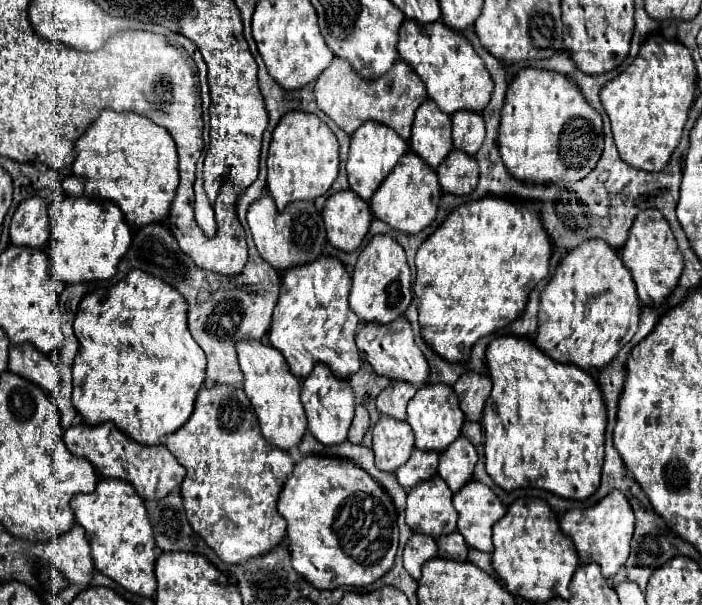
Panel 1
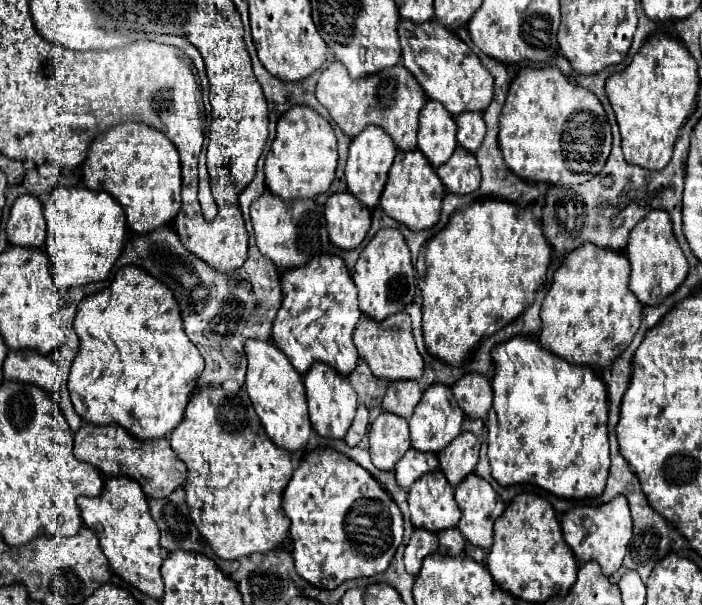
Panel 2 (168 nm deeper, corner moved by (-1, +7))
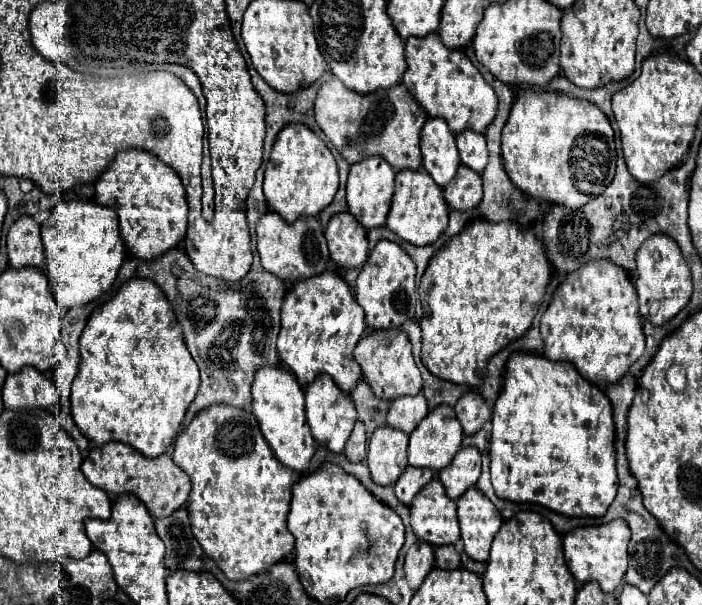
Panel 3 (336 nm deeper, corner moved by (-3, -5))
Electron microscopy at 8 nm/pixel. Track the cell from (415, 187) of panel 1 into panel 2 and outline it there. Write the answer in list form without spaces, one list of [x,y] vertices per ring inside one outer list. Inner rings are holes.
[[[398,150],[388,174],[388,182],[380,196],[380,206],[396,222],[412,230],[426,230],[432,228],[440,218],[444,192],[446,190],[440,178],[436,176],[436,168],[428,162],[428,158],[424,158],[420,150],[410,150],[410,152]]]

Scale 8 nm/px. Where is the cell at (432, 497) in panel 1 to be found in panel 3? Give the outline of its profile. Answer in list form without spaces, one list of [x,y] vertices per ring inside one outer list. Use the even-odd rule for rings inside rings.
[[[438,478],[426,484],[410,504],[410,526],[420,540],[432,546],[454,544],[460,538],[456,502],[446,496]]]

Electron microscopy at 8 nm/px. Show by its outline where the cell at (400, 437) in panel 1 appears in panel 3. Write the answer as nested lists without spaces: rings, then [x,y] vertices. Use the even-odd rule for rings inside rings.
[[[382,426],[372,434],[366,464],[376,484],[392,486],[398,480],[398,476],[408,466],[406,444],[408,436],[402,430],[394,430],[390,426]]]

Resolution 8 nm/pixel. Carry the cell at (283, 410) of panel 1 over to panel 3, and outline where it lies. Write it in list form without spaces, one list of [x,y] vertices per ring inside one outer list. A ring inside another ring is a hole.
[[[260,368],[252,384],[252,408],[260,430],[274,456],[288,468],[304,472],[314,456],[316,444],[304,416],[304,390],[286,368]]]

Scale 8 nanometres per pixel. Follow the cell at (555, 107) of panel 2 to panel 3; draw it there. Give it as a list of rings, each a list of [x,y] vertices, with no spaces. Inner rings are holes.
[[[524,90],[502,130],[502,160],[510,180],[524,194],[582,208],[600,196],[614,178],[614,130],[596,104],[560,92]]]

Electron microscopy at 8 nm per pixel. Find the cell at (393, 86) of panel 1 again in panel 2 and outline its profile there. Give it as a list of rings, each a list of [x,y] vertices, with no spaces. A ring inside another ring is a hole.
[[[336,60],[320,74],[316,84],[316,98],[350,138],[358,136],[366,126],[374,124],[384,128],[400,150],[416,148],[418,112],[426,104],[426,94],[402,62],[394,64],[392,68],[384,68],[372,76],[354,80],[350,78],[346,66]]]

